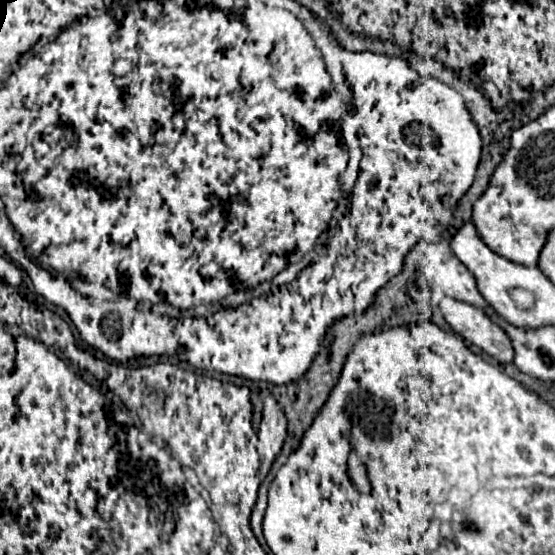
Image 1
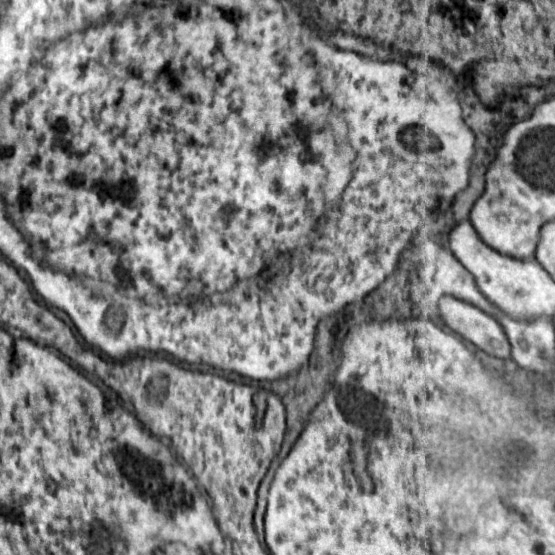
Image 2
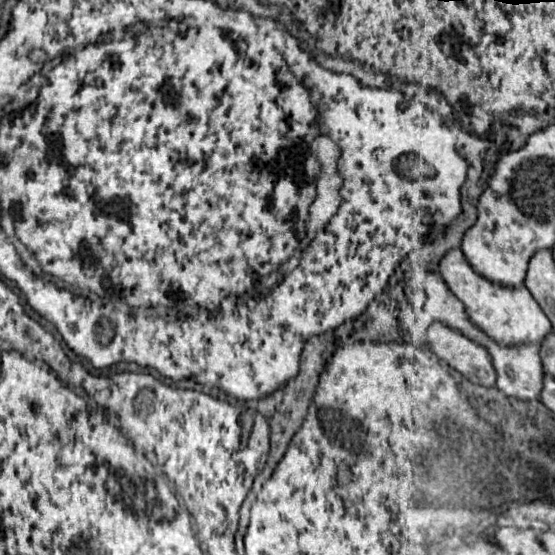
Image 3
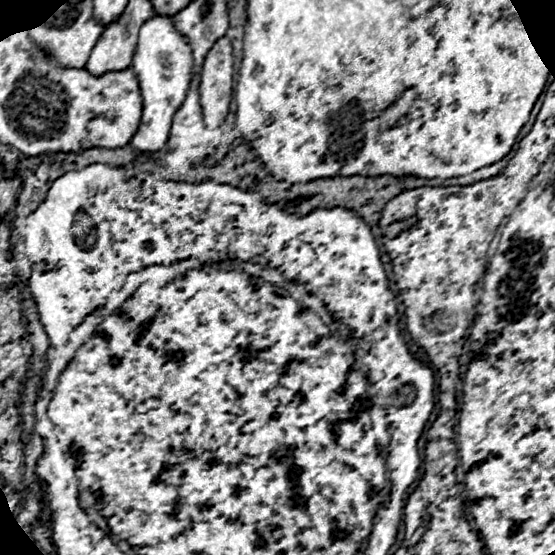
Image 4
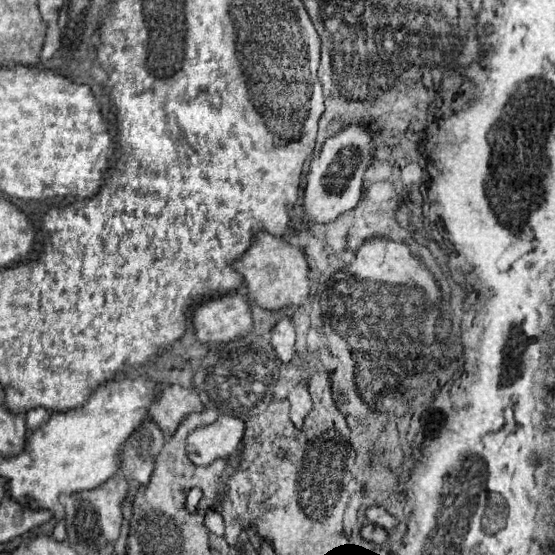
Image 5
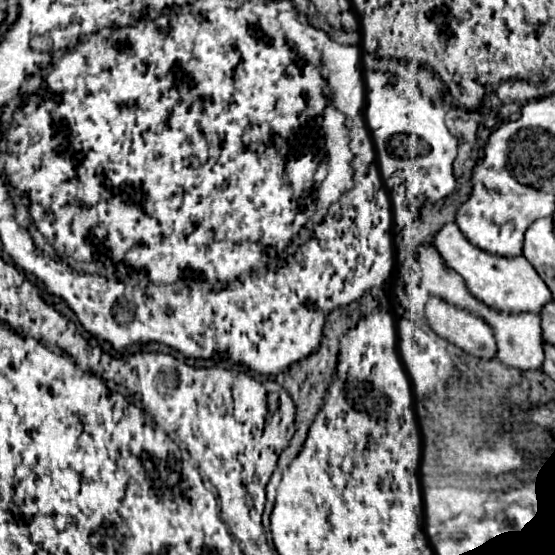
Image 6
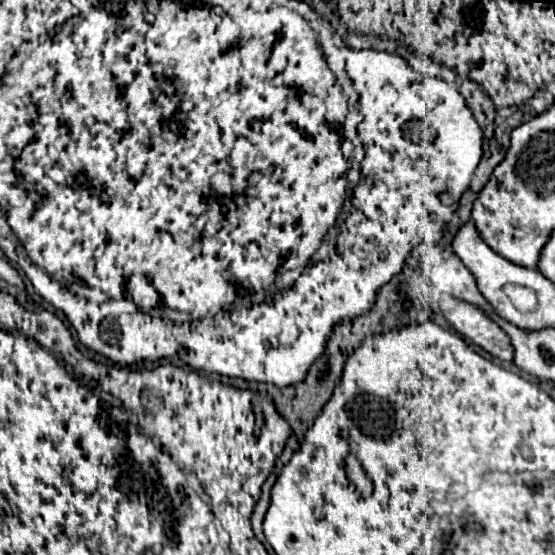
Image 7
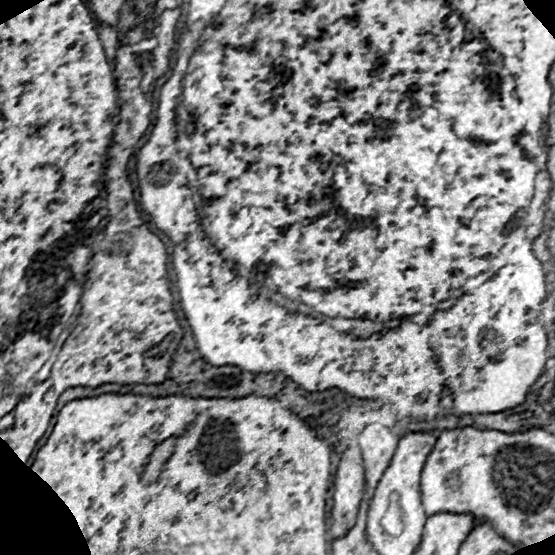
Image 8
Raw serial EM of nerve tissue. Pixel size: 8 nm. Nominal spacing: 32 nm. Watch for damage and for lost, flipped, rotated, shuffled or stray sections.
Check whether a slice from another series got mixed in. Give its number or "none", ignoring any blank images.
5

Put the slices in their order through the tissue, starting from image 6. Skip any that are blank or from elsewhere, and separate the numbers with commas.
6, 3, 2, 4, 1, 7, 8

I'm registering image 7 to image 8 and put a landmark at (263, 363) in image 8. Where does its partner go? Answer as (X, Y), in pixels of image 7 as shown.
(324, 338)

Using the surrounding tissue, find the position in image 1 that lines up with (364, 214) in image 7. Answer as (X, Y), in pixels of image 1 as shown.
(365, 215)

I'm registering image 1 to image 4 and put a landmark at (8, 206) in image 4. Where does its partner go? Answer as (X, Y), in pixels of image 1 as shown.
(481, 86)

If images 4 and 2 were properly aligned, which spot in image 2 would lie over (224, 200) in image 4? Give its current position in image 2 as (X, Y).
(372, 272)

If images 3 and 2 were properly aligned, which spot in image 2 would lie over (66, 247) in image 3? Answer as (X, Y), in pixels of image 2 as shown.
(75, 233)

